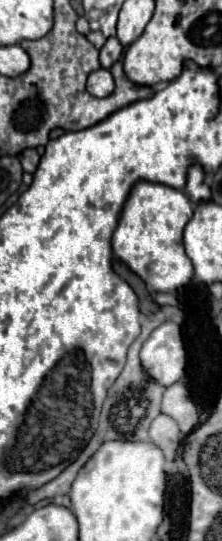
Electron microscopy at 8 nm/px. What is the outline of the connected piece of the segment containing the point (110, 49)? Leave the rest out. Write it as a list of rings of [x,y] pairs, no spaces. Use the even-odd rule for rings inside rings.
[[[108,38],[100,50],[102,68],[110,68],[120,56],[122,56],[122,44],[118,42],[118,38]]]

